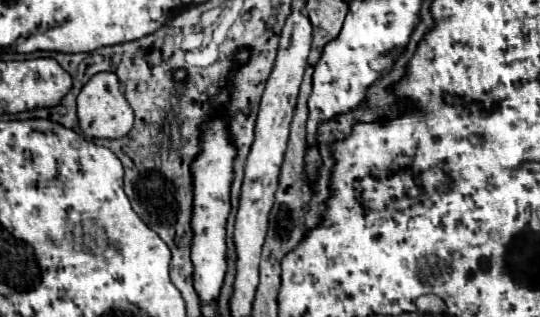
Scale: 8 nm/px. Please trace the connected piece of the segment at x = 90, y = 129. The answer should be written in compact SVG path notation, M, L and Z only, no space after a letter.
M111 71L97 73L85 83L81 93L77 95L77 115L83 133L95 139L121 139L133 127L133 109L129 107L125 95L121 93L119 79Z

